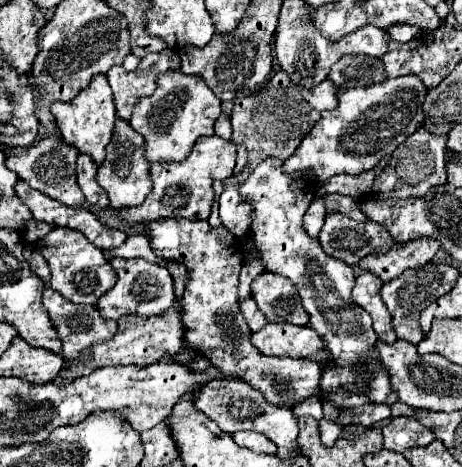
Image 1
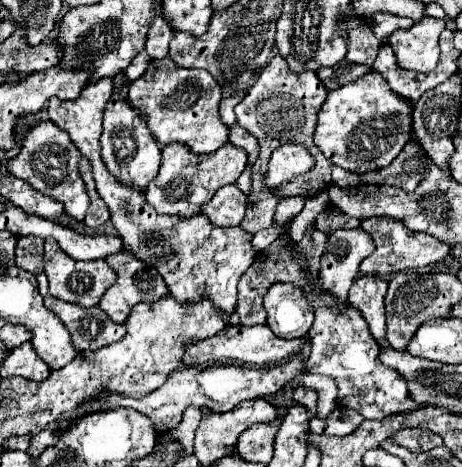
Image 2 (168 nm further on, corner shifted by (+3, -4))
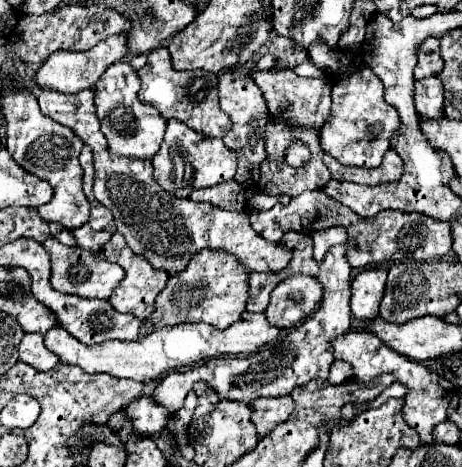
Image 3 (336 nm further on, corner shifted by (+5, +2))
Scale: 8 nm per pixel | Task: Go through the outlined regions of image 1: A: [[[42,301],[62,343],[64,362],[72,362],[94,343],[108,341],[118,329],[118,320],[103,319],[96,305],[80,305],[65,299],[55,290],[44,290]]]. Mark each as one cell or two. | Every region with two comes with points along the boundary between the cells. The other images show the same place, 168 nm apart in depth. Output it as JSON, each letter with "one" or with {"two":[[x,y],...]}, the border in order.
{"A":"one"}

